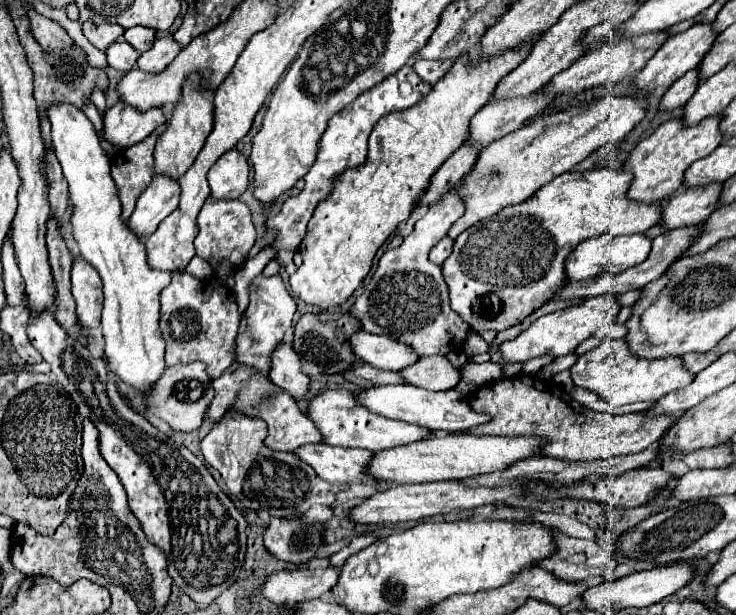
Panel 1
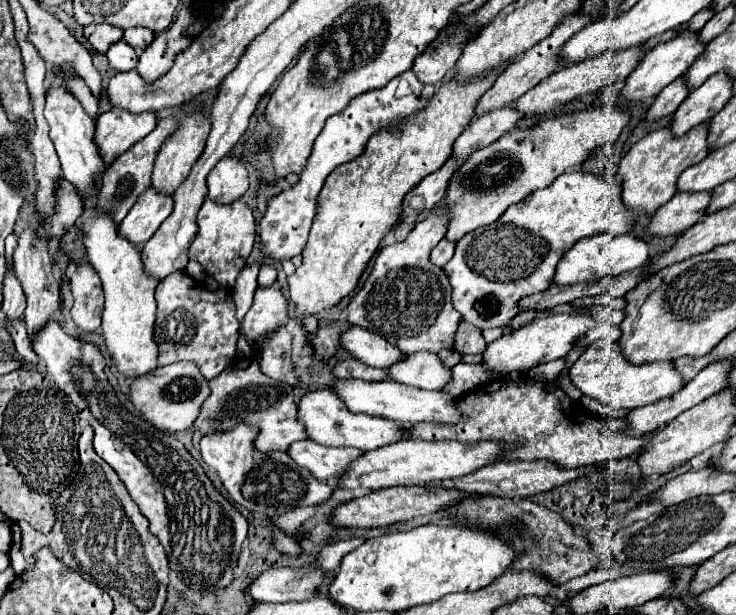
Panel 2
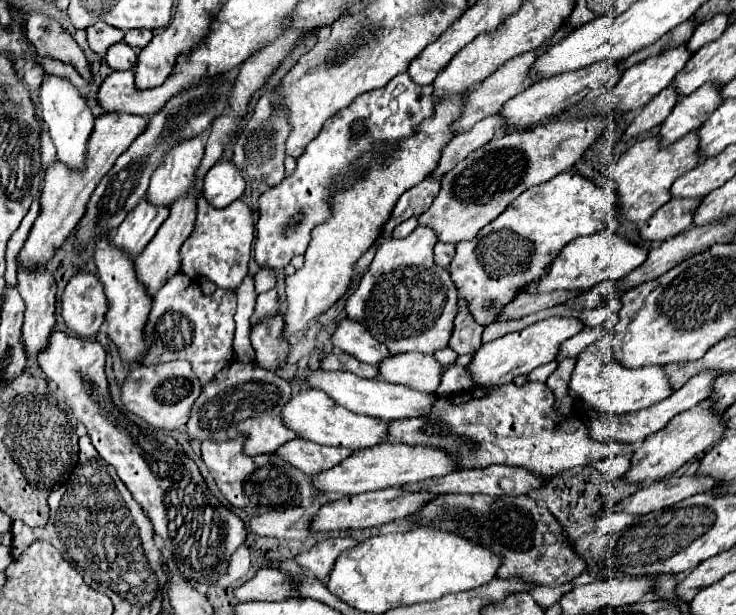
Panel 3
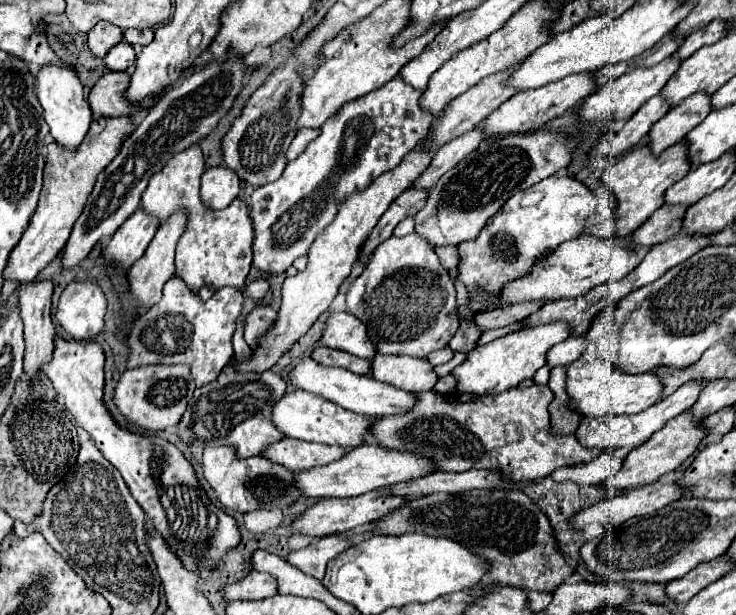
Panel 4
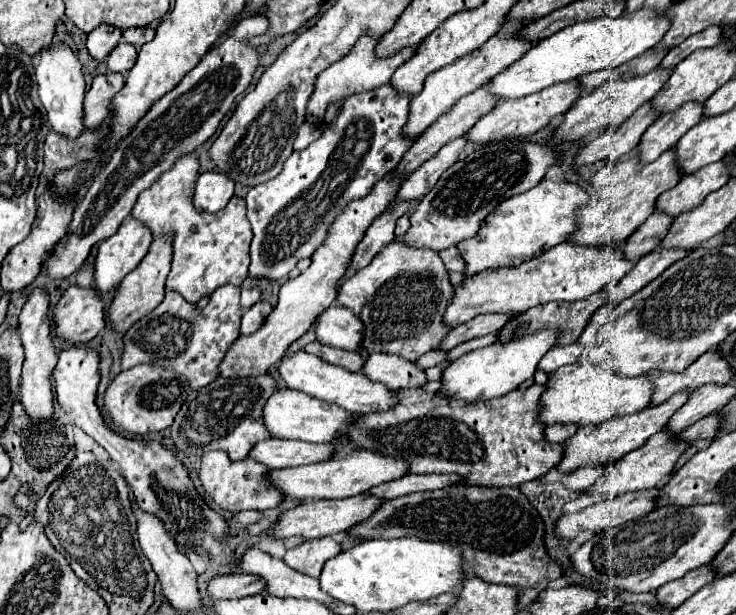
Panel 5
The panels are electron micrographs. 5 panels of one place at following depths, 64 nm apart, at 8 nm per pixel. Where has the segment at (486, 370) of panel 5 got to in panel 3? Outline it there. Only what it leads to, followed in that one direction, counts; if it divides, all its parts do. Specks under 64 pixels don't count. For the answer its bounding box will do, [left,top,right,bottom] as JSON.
[466,318,582,388]

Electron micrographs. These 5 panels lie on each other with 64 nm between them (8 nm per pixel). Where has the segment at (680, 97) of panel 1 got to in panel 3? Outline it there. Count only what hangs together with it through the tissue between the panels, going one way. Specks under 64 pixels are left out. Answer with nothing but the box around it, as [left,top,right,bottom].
[622,88,676,142]

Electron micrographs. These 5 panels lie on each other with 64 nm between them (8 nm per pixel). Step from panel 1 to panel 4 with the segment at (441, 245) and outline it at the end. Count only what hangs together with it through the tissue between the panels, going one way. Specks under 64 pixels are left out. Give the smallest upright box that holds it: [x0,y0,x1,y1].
[436,246,460,270]

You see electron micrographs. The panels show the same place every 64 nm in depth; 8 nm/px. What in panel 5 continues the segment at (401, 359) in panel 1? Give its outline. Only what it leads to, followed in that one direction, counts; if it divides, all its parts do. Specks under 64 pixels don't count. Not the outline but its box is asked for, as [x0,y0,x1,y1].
[314,306,362,350]

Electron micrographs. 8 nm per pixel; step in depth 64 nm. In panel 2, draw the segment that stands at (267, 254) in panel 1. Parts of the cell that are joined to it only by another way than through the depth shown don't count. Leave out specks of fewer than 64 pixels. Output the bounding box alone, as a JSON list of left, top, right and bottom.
[234,264,258,322]

